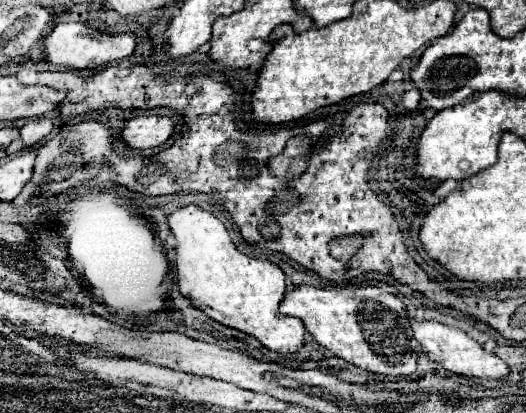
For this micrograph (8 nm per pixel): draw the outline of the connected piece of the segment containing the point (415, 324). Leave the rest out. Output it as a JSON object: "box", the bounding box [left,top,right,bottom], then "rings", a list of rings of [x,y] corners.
{"box":[412,321,510,381],"rings":[[[412,321],[412,331],[414,331],[414,339],[422,345],[424,355],[440,363],[450,373],[466,375],[466,377],[482,377],[482,379],[500,379],[500,381],[506,379],[506,375],[510,373],[510,367],[500,357],[484,351],[472,337],[468,337],[460,329],[434,321]]]}

